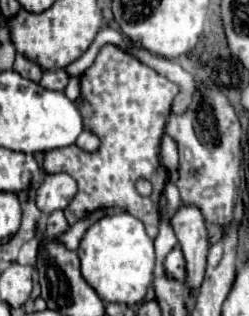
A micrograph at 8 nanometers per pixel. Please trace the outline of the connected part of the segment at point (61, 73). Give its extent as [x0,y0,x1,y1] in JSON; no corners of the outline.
[39,68,69,90]

